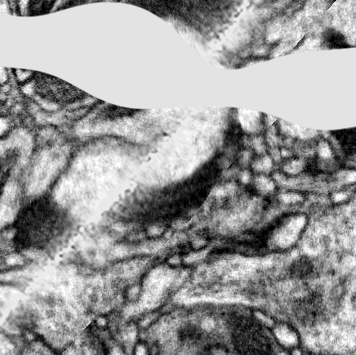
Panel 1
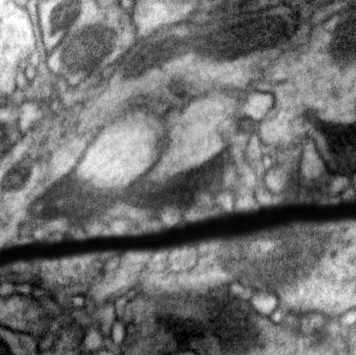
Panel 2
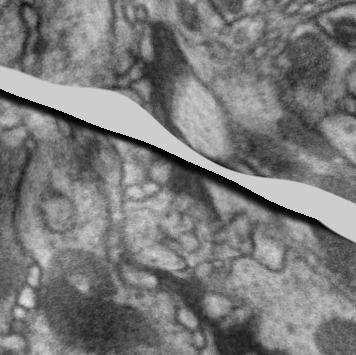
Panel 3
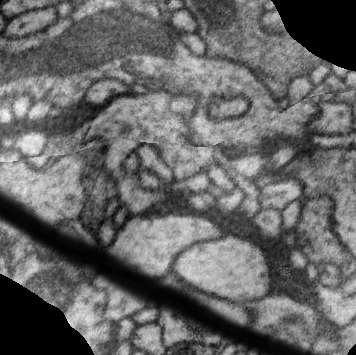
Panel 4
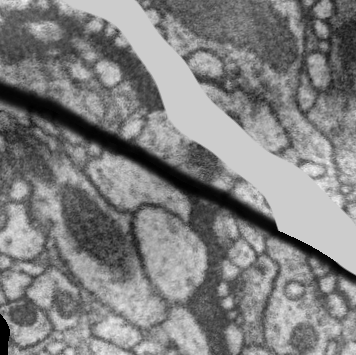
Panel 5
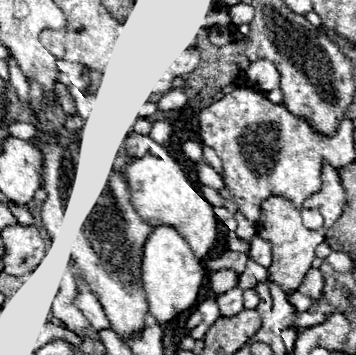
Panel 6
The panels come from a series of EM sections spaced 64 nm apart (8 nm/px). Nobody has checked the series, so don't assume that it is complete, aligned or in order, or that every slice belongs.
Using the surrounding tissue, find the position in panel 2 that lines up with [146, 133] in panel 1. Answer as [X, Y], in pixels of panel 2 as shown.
[171, 91]

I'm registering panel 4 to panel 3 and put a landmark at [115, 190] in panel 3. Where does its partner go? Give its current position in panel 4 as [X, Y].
[222, 160]

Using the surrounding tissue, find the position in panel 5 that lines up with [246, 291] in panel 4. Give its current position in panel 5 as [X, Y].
[161, 282]

